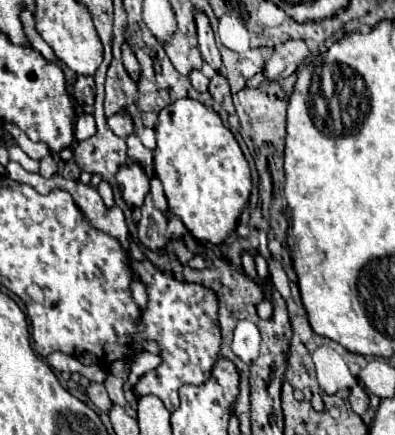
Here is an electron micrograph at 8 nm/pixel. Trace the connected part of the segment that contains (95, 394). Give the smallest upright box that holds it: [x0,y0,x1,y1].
[88,384,112,414]

